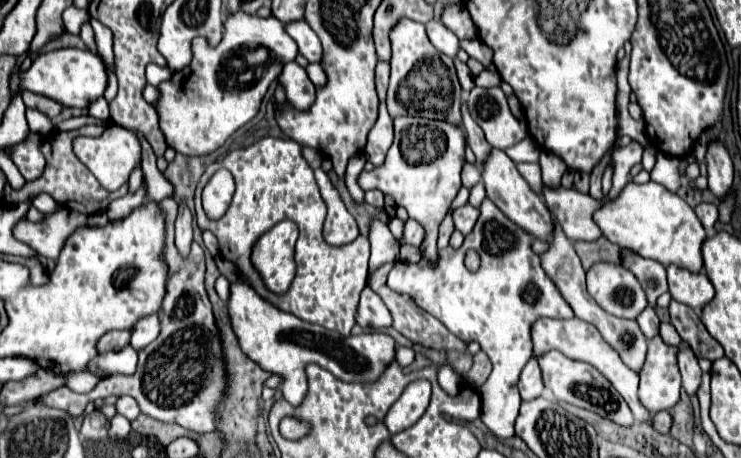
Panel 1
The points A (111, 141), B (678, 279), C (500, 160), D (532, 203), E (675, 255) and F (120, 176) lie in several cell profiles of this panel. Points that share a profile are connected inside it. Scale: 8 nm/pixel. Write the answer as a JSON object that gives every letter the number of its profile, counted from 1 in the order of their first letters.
{"A":1,"B":2,"C":3,"D":3,"E":4,"F":1}

